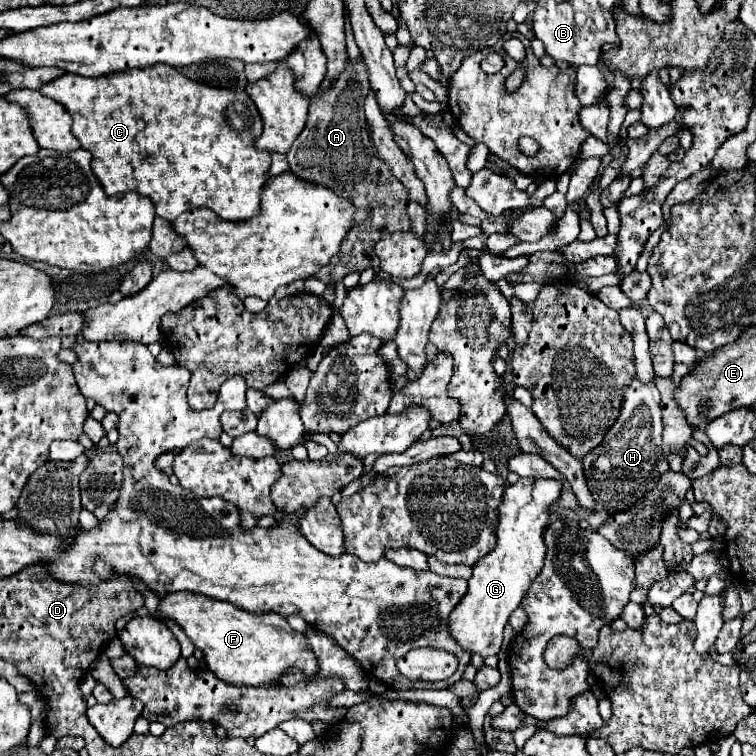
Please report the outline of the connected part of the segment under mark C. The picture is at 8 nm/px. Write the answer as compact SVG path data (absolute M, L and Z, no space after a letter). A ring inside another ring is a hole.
M151 65L145 69L127 69L127 71L117 73L117 77L81 77L81 75L65 73L57 79L45 83L39 91L41 91L41 95L55 99L57 103L61 103L69 111L69 115L73 119L73 135L79 139L83 149L91 151L91 155L93 155L91 169L93 169L95 177L99 179L103 191L109 197L113 197L117 193L127 193L127 191L137 191L141 195L147 195L155 205L155 213L167 221L173 221L181 213L185 213L189 209L199 209L199 207L211 209L213 213L217 213L225 221L245 221L245 219L255 217L259 213L259 197L261 197L261 189L267 181L271 155L259 153L253 147L253 137L261 135L261 117L259 117L253 101L249 99L249 95L245 91L227 91L227 89L215 89L215 87L205 89L203 83L187 79L175 67L169 67L169 65Z

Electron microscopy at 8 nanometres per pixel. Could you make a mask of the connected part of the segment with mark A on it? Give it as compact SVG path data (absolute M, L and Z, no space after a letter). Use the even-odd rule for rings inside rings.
M363 55L357 61L347 59L345 69L335 79L335 87L341 93L331 93L329 87L327 91L311 99L305 131L297 137L297 141L291 145L291 151L287 153L291 171L297 177L329 185L331 189L337 189L337 193L341 193L343 197L353 197L353 203L357 205L357 217L353 219L355 227L343 243L343 251L337 257L337 265L329 265L317 273L317 277L327 283L333 283L351 271L363 271L373 265L371 259L377 259L373 255L373 235L383 237L409 229L409 219L405 213L405 205L409 203L407 189L401 185L399 179L393 177L391 169L375 157L375 149L369 137L363 101L371 93L371 85ZM347 249L351 249L351 261L345 261Z

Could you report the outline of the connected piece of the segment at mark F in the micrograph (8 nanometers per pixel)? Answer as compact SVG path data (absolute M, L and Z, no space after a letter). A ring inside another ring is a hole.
M189 591L173 593L173 599L161 599L157 613L163 619L175 621L193 641L193 645L203 651L209 669L231 685L273 685L279 681L281 673L287 667L299 667L305 677L313 677L317 671L317 661L313 653L309 653L305 637L301 633L295 633L289 627L287 619L277 613L257 615L245 609L237 609L235 605Z

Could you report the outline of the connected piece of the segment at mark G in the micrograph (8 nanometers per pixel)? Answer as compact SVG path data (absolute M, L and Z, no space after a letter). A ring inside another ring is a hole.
M521 477L515 485L509 485L509 491L505 491L499 505L497 545L473 565L469 589L449 615L449 633L461 649L481 657L497 655L509 615L519 607L533 577L543 565L547 551L543 531L549 525L551 505L559 501L561 489L563 483L559 479Z

